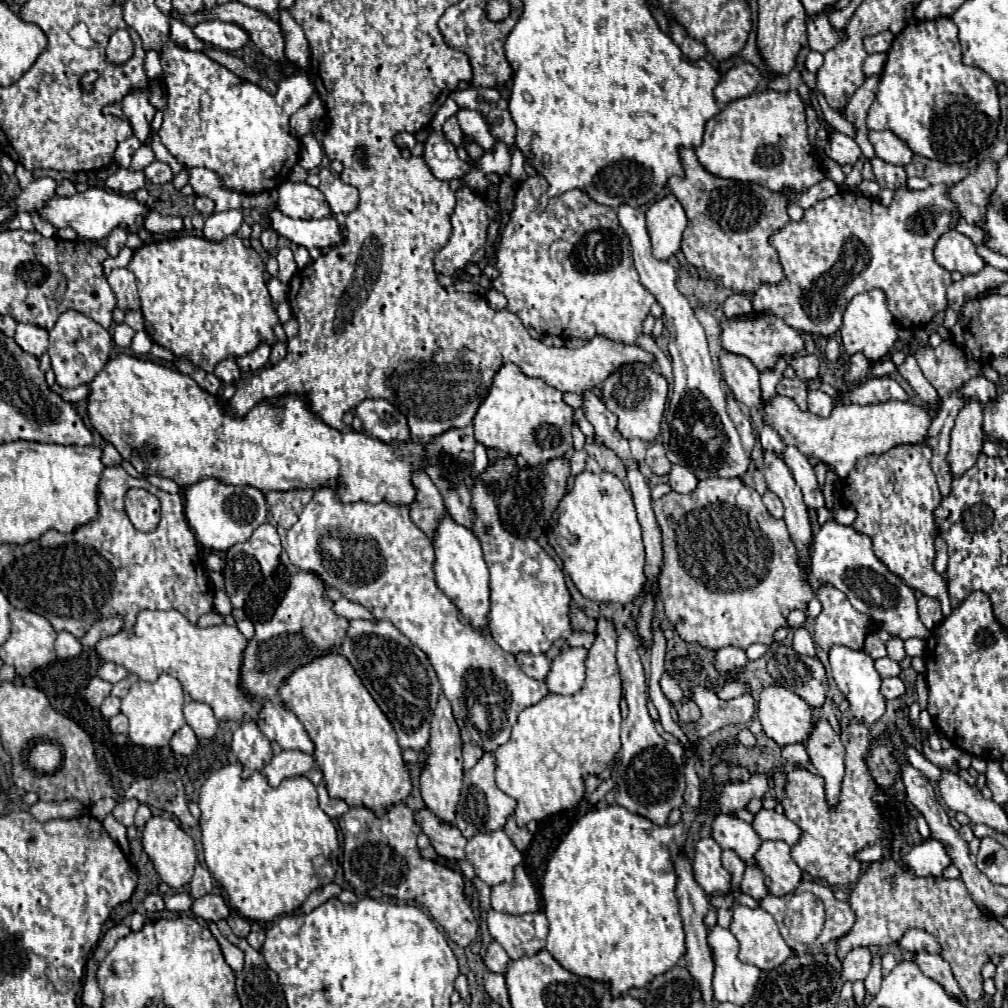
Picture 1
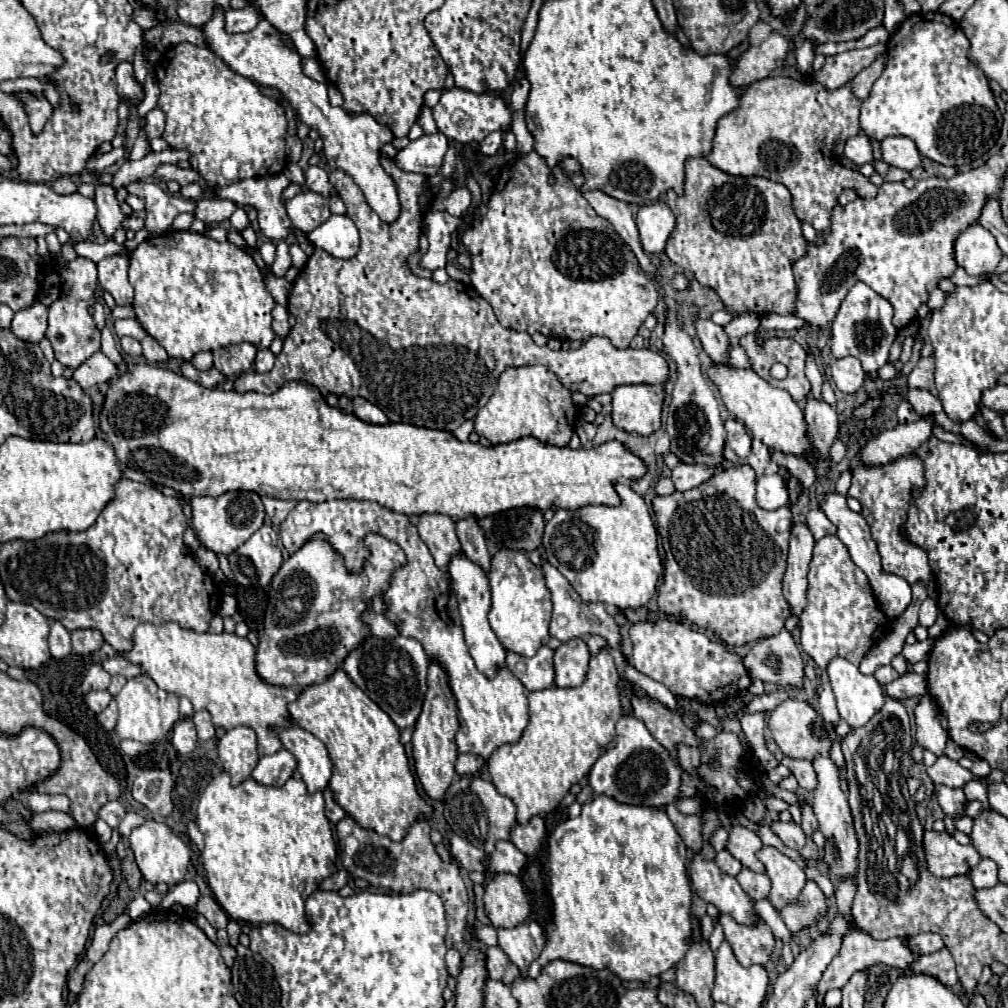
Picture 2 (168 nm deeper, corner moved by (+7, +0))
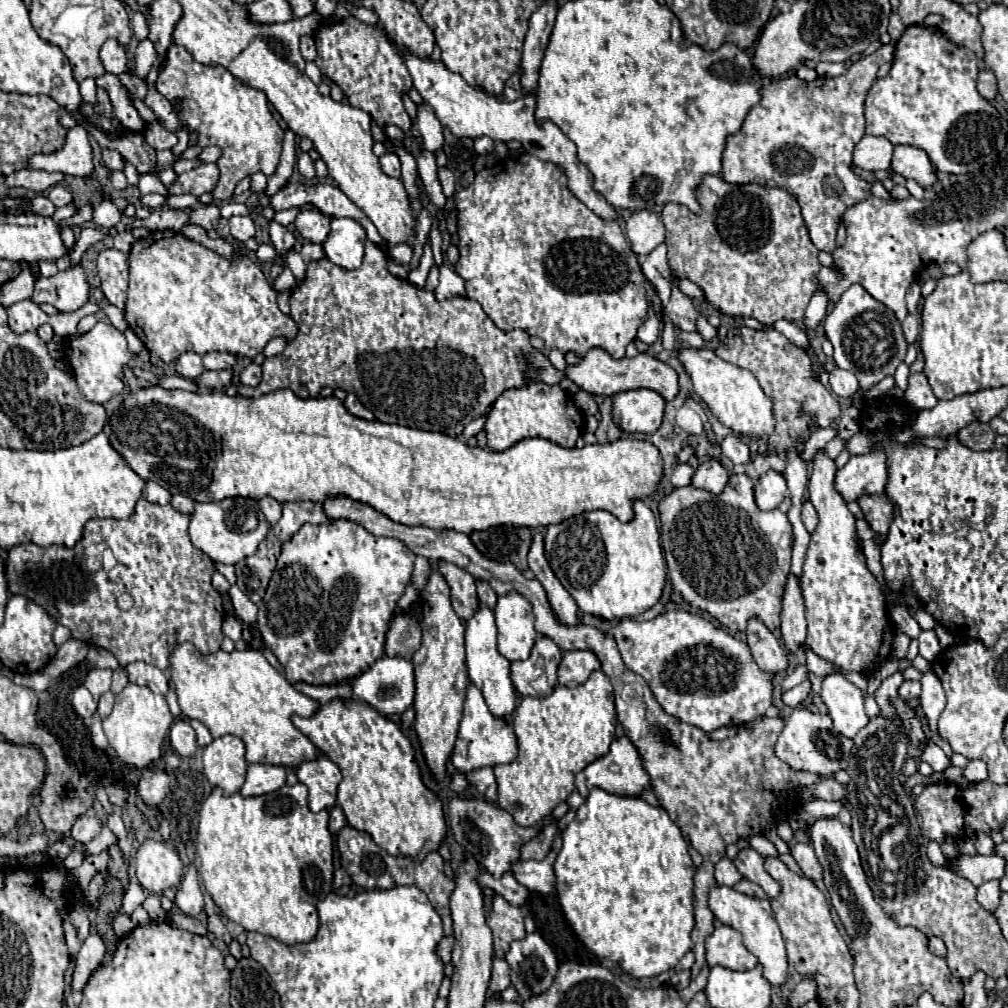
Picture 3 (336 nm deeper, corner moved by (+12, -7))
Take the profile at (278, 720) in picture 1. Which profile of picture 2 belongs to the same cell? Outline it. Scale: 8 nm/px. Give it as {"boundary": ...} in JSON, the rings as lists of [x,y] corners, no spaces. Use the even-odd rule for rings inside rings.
{"boundary":[[[299,726],[273,728],[273,732],[281,740],[283,748],[297,758],[297,770],[301,772],[307,790],[323,790],[331,778],[333,768],[325,746],[313,734]]]}

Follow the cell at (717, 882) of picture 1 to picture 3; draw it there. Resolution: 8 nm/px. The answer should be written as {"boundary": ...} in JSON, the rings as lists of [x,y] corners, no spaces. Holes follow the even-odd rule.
{"boundary":[[[718,885],[710,891],[708,903],[710,903],[710,911],[714,913],[716,919],[720,919],[724,925],[730,925],[742,933],[744,947],[752,955],[756,955],[760,965],[764,967],[764,979],[774,987],[784,985],[784,981],[788,979],[788,959],[786,959],[786,949],[784,949],[784,939],[782,939],[780,927],[776,925],[776,919],[774,919],[772,907],[770,907],[770,899],[754,899],[754,897],[734,891],[732,887]]]}

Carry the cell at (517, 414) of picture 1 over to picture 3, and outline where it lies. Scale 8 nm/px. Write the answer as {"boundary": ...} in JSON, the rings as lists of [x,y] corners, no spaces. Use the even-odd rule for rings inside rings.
{"boundary":[[[542,381],[528,383],[520,389],[506,389],[496,401],[486,421],[488,447],[492,451],[506,451],[526,437],[542,437],[562,447],[574,447],[584,425],[584,415],[572,403],[572,397],[560,385],[546,385]]]}

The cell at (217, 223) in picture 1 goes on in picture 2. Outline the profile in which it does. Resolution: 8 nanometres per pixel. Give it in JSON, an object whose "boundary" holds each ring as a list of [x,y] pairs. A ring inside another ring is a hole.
{"boundary":[[[237,208],[237,210],[231,214],[231,218],[229,218],[229,224],[231,224],[231,228],[235,228],[237,232],[245,230],[245,228],[249,226],[249,220],[247,220],[247,214],[245,214],[245,210],[243,210],[243,208]]]}

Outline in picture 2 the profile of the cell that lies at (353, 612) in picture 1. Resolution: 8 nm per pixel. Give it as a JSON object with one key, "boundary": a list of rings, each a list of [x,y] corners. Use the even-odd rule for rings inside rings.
{"boundary":[[[365,610],[361,614],[361,620],[369,626],[371,634],[379,636],[379,638],[395,638],[397,636],[397,628],[395,624],[391,624],[383,614],[377,614],[373,610]]]}

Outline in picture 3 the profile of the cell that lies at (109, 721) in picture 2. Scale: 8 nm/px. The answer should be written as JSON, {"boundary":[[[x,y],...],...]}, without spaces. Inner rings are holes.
{"boundary":[[[106,691],[106,693],[100,697],[100,701],[98,701],[98,713],[100,713],[100,717],[102,717],[102,719],[112,711],[114,697],[116,697],[116,695],[114,695],[112,691]]]}

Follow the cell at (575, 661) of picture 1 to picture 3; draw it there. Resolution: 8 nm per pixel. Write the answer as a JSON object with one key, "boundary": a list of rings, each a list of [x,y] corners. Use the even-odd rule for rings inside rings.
{"boundary":[[[566,651],[558,667],[558,685],[582,685],[592,671],[600,669],[600,661],[592,651]]]}

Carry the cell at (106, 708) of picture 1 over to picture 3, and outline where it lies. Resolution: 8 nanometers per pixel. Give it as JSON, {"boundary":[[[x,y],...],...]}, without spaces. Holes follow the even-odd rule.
{"boundary":[[[84,685],[76,687],[72,693],[72,707],[74,711],[82,717],[82,719],[90,719],[92,713],[96,711],[96,703],[92,699],[92,695],[88,693],[88,689]]]}

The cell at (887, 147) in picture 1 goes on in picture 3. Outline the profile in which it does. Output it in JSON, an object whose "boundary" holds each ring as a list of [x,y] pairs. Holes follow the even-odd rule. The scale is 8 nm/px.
{"boundary":[[[896,145],[892,157],[892,169],[906,179],[914,179],[922,187],[932,187],[936,183],[936,169],[930,157],[910,145]]]}

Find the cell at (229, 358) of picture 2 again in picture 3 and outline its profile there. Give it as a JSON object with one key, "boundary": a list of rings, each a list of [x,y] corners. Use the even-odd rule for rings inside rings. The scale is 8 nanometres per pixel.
{"boundary":[[[220,351],[206,353],[202,359],[204,359],[204,369],[214,369],[214,371],[228,369],[228,367],[234,365],[234,355],[230,355],[230,353],[220,353]]]}

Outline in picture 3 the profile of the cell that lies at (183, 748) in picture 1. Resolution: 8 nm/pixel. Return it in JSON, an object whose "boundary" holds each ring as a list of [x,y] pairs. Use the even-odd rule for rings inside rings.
{"boundary":[[[178,717],[170,729],[170,743],[172,747],[180,753],[180,757],[190,757],[196,753],[198,743],[196,743],[196,733],[190,727],[188,719]]]}

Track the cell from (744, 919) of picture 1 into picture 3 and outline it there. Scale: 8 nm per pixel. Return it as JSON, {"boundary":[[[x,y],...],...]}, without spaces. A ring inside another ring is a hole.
{"boundary":[[[728,925],[716,927],[706,941],[706,963],[708,967],[726,967],[732,971],[748,971],[756,967],[756,957],[748,953],[742,937]]]}

